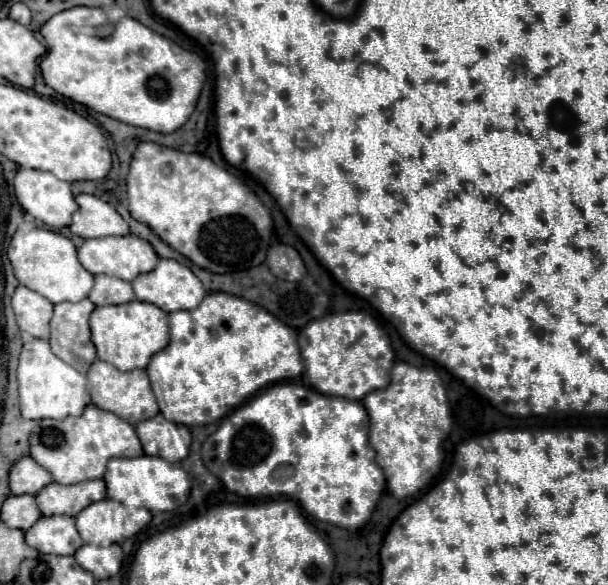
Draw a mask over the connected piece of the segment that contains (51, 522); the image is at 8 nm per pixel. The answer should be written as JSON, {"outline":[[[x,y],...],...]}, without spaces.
{"outline":[[[67,515],[41,517],[25,533],[25,541],[39,553],[51,555],[73,555],[83,545],[83,539],[75,527],[75,519]]]}

